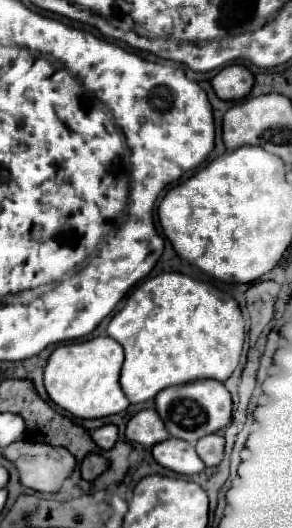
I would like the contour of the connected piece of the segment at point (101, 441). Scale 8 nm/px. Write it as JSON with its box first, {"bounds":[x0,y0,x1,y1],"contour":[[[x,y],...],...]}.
{"bounds":[91,424,119,450],"contour":[[[105,424],[105,426],[97,428],[91,436],[93,436],[93,440],[95,440],[97,446],[109,450],[109,448],[113,448],[113,444],[117,442],[117,434],[119,434],[119,430],[117,430],[115,424]]]}

